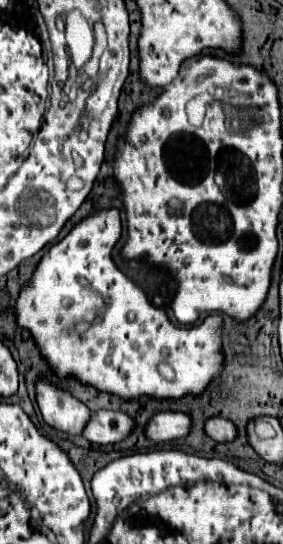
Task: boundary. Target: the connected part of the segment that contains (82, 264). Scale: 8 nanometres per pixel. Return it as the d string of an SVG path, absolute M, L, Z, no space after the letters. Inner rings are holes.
M106 210L106 212L98 212L86 220L82 220L80 224L76 224L70 234L60 240L58 244L54 244L48 254L40 260L32 280L28 282L26 288L22 288L20 292L20 298L18 298L18 304L16 304L16 316L18 316L18 324L28 328L42 352L42 356L50 362L50 366L54 368L54 372L58 376L76 376L82 384L90 384L98 390L104 390L104 392L112 392L112 394L118 394L120 398L134 398L134 396L144 396L144 394L150 394L150 396L156 396L156 398L180 398L184 394L200 394L210 382L212 378L222 370L222 362L224 362L224 356L222 356L222 350L220 350L220 326L222 326L222 320L218 316L210 316L206 318L200 326L192 326L192 328L180 328L180 326L174 326L166 312L164 310L158 310L154 308L146 294L128 278L124 276L122 270L118 270L118 266L114 266L114 260L112 260L112 250L114 250L114 244L118 242L120 238L120 232L122 232L122 226L120 226L120 214L118 210ZM164 366L168 366L172 370L172 376L164 376Z

